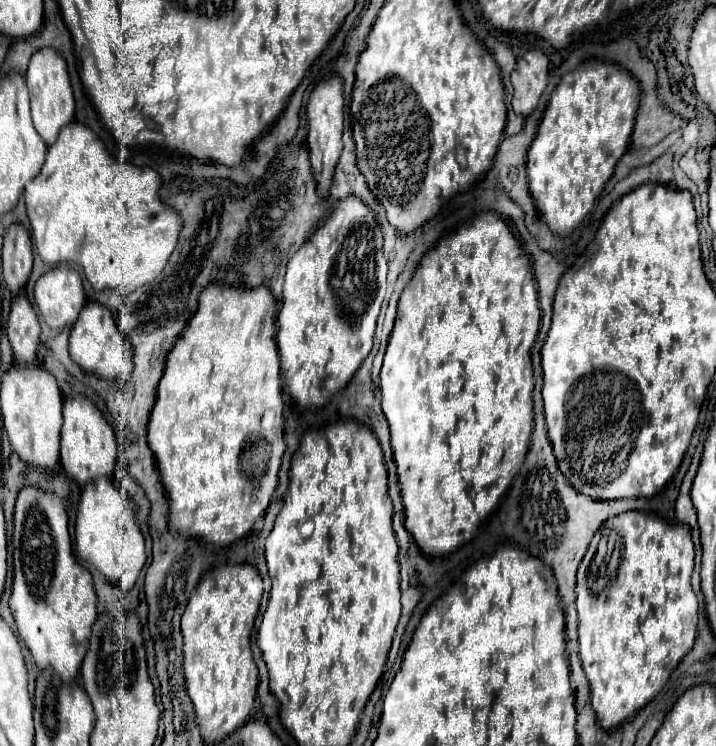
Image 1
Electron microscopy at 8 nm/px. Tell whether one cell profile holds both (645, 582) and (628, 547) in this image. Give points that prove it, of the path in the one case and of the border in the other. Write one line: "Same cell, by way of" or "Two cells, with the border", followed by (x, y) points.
Same cell, by way of (648, 573)

